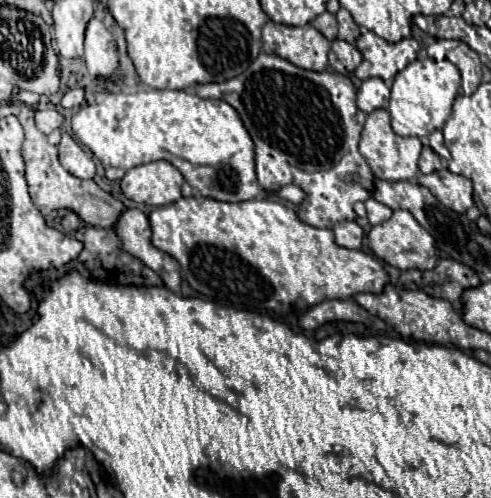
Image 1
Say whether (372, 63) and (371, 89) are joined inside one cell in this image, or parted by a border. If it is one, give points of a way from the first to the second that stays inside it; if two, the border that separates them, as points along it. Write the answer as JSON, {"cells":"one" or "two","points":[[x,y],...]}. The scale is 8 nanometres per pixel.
{"cells":"two","points":[[359,83],[362,83],[367,79],[372,79],[373,77],[378,77],[379,79],[382,79],[385,82],[385,85],[390,86]]}

